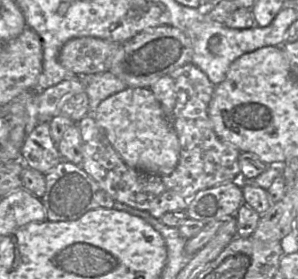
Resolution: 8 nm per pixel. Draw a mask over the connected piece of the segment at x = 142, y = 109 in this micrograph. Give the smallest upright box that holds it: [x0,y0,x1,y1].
[92,87,179,175]

